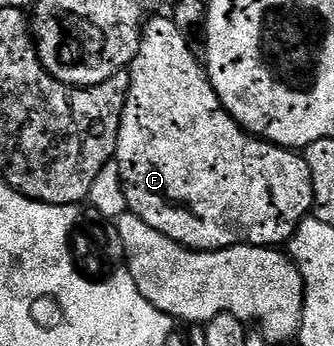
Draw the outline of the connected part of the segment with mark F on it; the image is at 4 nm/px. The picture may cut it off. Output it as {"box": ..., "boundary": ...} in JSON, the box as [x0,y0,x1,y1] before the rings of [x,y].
{"box":[114,16,315,250],"boundary":[[[163,16],[148,17],[143,27],[143,39],[139,45],[139,51],[130,64],[131,87],[121,116],[121,128],[115,149],[114,161],[119,164],[128,211],[145,220],[149,228],[169,236],[169,240],[187,246],[190,250],[227,250],[230,246],[279,248],[290,243],[292,236],[295,235],[295,227],[312,213],[315,205],[313,176],[309,172],[306,157],[302,153],[288,150],[286,146],[274,146],[271,142],[256,138],[248,134],[238,122],[233,121],[231,113],[220,104],[217,92],[208,80],[207,71],[201,65],[200,59],[199,62],[195,59],[195,54],[191,51],[192,43],[176,28],[170,17],[159,17]]]}

